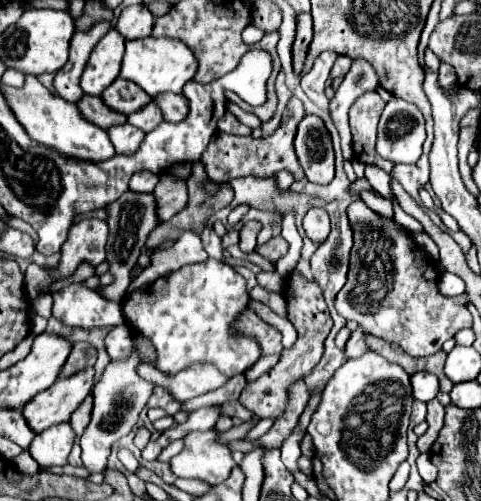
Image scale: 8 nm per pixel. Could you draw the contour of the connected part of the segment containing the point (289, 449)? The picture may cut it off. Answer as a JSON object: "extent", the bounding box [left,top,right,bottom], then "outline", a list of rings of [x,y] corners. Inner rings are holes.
{"extent":[280,394,320,474],"outline":[[[316,394],[316,396],[308,402],[310,408],[304,410],[304,414],[300,416],[300,422],[298,422],[298,426],[294,428],[292,436],[280,446],[280,450],[282,450],[282,462],[284,462],[284,466],[288,468],[288,472],[292,472],[292,474],[294,474],[294,472],[300,472],[300,466],[298,466],[300,440],[302,440],[302,436],[304,436],[304,432],[306,432],[306,426],[308,426],[308,422],[310,422],[310,416],[314,414],[314,410],[316,410],[316,406],[318,406],[318,400],[320,400],[320,394]]]}

